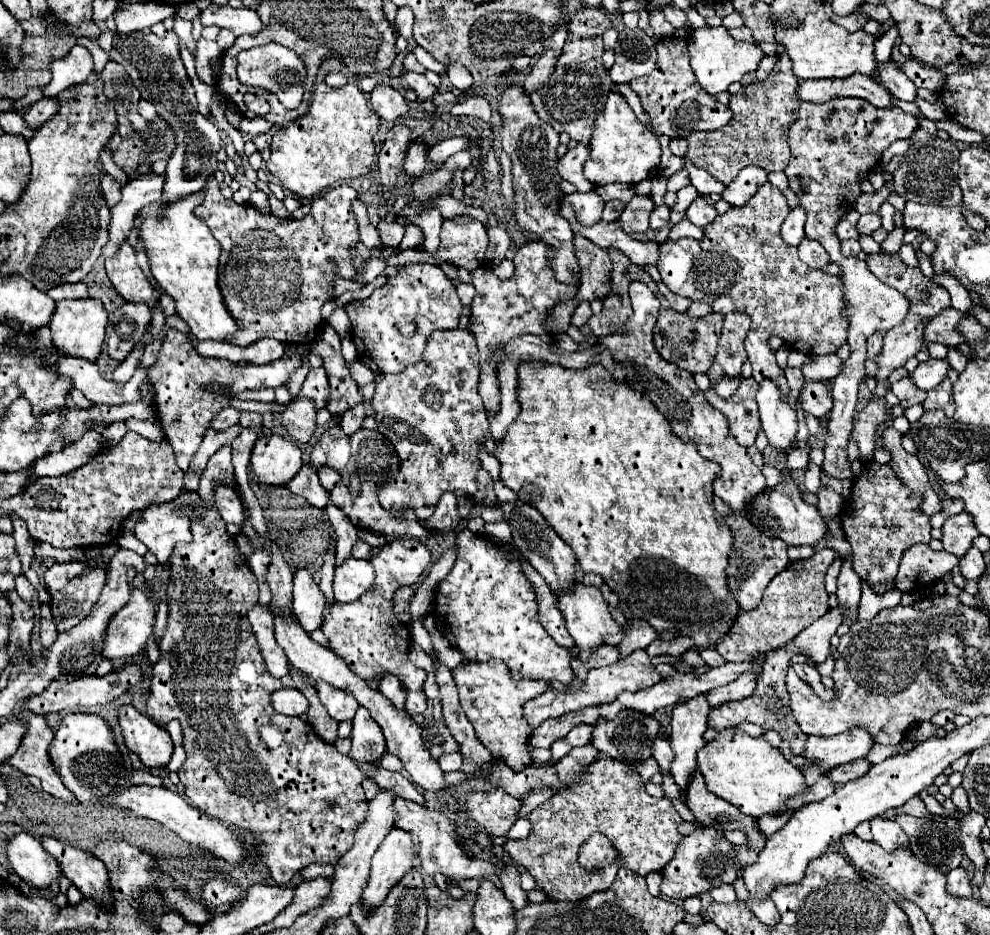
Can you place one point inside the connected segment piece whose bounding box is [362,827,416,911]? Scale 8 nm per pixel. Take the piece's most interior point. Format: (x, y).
(395, 857)

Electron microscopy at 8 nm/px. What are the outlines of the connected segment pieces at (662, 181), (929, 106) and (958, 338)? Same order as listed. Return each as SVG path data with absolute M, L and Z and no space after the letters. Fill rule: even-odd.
M656 175L652 177L652 191L650 191L650 197L654 199L654 205L662 205L664 203L664 193L666 193L666 177L662 175Z
M914 99L914 103L920 107L920 111L924 113L924 117L932 119L932 121L938 121L938 119L948 119L946 115L946 107L942 107L942 103L928 103L924 99Z
M952 307L944 309L938 317L934 317L924 335L926 335L926 341L928 343L942 343L946 347L956 347L964 341L964 335L958 331L958 325L962 319L966 317L972 317L972 313L966 313L966 311L956 311Z

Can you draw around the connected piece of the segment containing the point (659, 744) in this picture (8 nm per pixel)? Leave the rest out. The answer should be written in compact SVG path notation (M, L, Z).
M662 735L656 737L656 743L654 743L654 757L660 765L660 771L662 775L670 775L670 763L674 761L674 751L668 743L668 739L664 739Z

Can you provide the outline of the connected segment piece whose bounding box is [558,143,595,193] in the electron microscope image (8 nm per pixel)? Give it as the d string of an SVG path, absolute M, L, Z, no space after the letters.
M578 143L576 149L568 151L558 161L558 173L560 173L560 177L564 181L574 183L580 193L587 193L595 189L595 186L584 177L584 171L582 171L586 159L588 159L588 147L584 147L582 143Z

